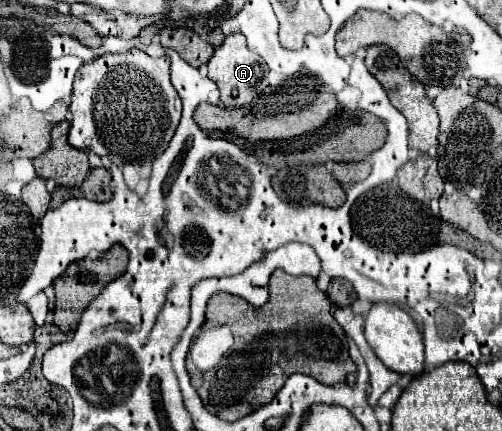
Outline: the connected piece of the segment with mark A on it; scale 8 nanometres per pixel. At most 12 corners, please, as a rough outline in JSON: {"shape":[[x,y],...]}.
{"shape":[[228,34],[208,62],[224,106],[250,106],[268,66]]}

